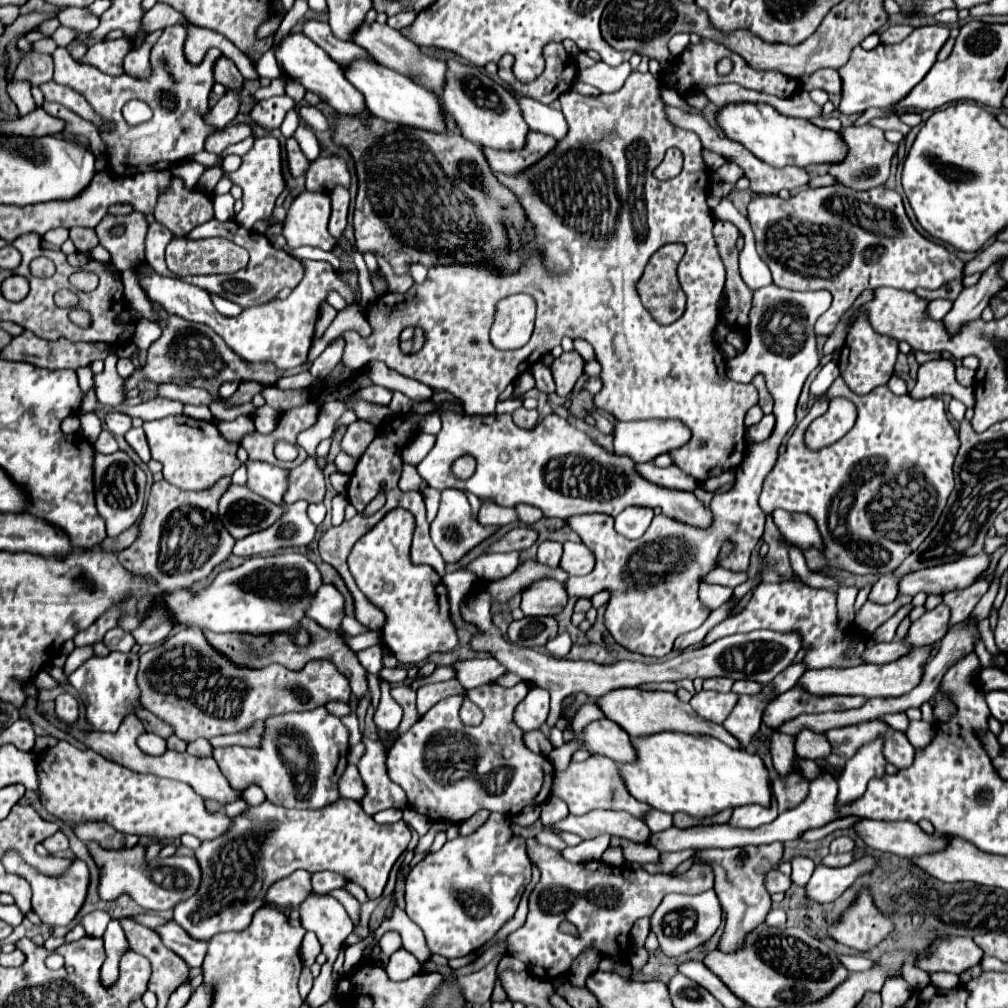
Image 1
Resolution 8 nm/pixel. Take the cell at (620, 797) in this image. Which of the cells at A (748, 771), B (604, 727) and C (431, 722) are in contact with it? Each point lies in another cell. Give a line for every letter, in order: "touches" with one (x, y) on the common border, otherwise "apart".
A: touches (631, 792)
B: touches (607, 757)
C: touches (552, 783)

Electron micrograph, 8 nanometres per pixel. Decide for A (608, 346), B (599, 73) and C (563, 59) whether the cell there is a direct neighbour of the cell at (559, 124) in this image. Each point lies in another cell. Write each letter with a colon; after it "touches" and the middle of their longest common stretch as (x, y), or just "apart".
A: touches (567, 124)
B: apart
C: touches (532, 98)

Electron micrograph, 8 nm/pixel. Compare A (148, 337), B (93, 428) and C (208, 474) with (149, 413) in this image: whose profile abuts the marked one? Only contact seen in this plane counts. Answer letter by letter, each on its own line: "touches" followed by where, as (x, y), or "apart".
A: apart
B: apart
C: touches (163, 417)

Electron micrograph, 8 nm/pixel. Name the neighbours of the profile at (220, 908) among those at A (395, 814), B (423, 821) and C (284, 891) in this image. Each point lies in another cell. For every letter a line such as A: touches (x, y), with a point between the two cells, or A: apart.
A: touches (385, 823)
B: touches (407, 824)
C: touches (284, 877)

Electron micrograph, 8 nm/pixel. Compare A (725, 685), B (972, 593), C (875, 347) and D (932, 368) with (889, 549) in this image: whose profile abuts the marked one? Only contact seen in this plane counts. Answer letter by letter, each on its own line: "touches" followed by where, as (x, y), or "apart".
A: apart
B: apart
C: touches (857, 393)
D: touches (923, 398)

